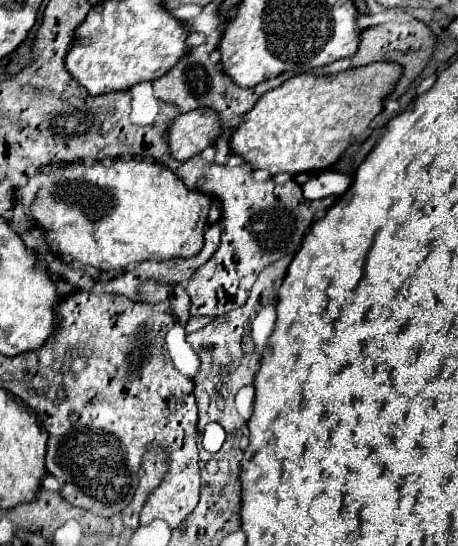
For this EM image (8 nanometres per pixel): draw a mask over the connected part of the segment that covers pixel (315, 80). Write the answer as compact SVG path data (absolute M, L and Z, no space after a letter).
M371 63L331 75L295 75L257 99L253 109L243 115L243 121L233 131L229 149L233 155L239 155L251 169L265 169L271 175L323 171L331 167L353 141L363 141L369 137L369 123L383 109L383 99L391 93L399 77L401 67L393 63Z

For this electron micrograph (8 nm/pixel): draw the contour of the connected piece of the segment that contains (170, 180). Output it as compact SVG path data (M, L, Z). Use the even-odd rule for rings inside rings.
M129 159L129 161L113 161L111 165L103 165L101 161L95 161L91 165L87 165L83 161L69 163L65 167L49 165L49 167L43 169L43 173L37 173L35 177L29 177L27 185L35 185L35 183L41 183L41 185L39 185L39 189L37 189L29 209L27 209L27 215L43 229L47 241L57 245L61 257L79 261L81 265L93 265L93 267L97 267L101 271L123 271L123 269L133 267L135 263L141 263L141 261L147 261L147 259L151 259L151 261L165 261L165 259L171 259L171 257L193 257L203 247L203 231L207 227L207 211L209 211L209 205L211 205L211 197L187 189L183 185L183 181L171 169L167 169L161 163L145 163L145 161Z

